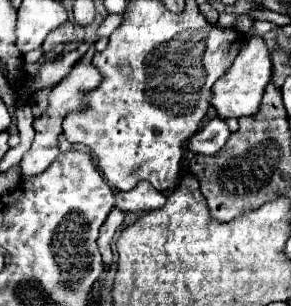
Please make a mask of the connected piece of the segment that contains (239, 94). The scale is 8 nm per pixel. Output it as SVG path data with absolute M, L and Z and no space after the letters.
M252 36L246 40L242 50L238 52L234 64L226 70L226 74L212 86L212 108L216 110L218 118L228 120L228 118L242 118L242 116L252 116L258 112L262 94L266 84L270 82L272 76L272 62L270 62L270 50L266 42L260 36Z

